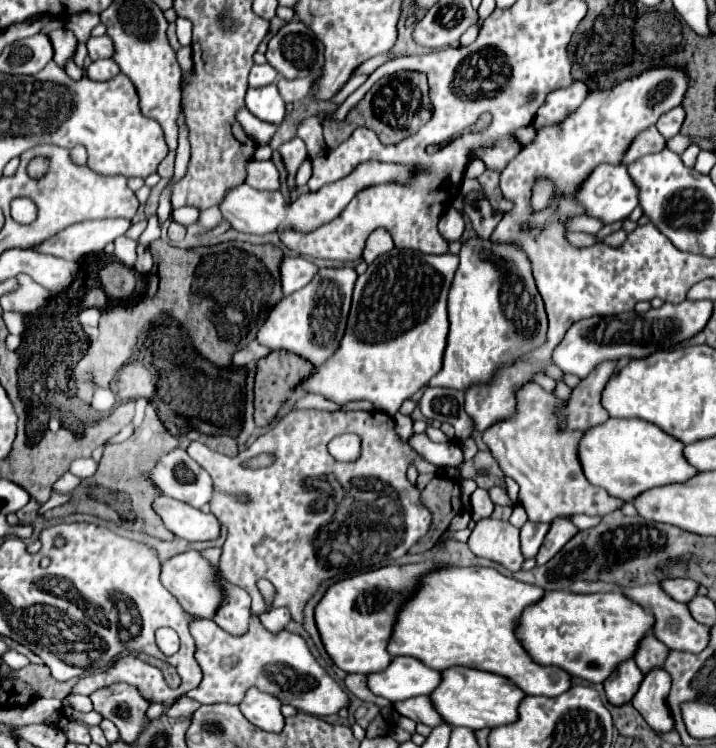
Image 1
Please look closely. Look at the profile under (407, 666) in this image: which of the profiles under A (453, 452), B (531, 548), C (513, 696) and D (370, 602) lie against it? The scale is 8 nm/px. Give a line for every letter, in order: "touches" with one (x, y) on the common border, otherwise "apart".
A: apart
B: apart
C: touches (437, 685)
D: touches (380, 670)

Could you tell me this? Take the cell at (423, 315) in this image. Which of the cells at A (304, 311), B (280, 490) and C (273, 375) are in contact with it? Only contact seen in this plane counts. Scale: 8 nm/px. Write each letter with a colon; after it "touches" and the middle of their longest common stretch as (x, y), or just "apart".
A: touches (345, 325)
B: touches (382, 411)
C: touches (306, 376)

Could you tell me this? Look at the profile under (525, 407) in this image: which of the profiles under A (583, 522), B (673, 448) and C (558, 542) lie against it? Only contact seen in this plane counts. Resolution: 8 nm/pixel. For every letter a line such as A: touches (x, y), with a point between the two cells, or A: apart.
A: touches (584, 514)
B: touches (587, 478)
C: touches (557, 517)

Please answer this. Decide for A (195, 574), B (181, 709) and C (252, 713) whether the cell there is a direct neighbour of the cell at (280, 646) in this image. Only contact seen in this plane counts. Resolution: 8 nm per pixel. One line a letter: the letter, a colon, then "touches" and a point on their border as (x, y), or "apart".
A: touches (204, 618)
B: touches (192, 699)
C: touches (263, 692)

